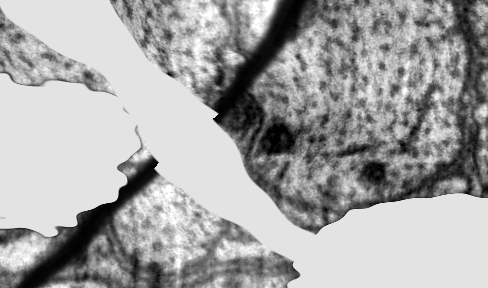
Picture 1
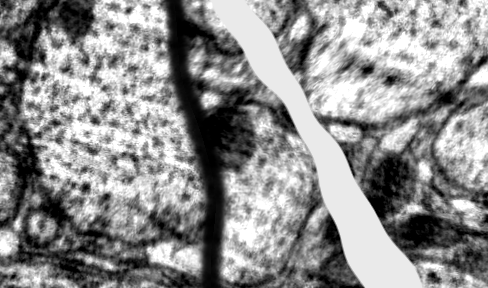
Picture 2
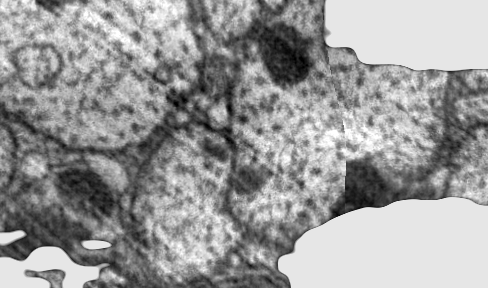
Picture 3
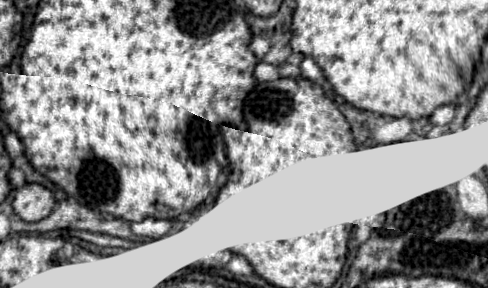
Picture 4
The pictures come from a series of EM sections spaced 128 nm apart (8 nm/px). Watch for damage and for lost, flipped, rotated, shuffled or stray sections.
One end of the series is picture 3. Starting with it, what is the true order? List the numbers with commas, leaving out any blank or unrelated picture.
3, 4, 1, 2

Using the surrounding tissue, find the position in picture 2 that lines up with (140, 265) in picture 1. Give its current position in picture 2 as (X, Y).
(273, 278)

